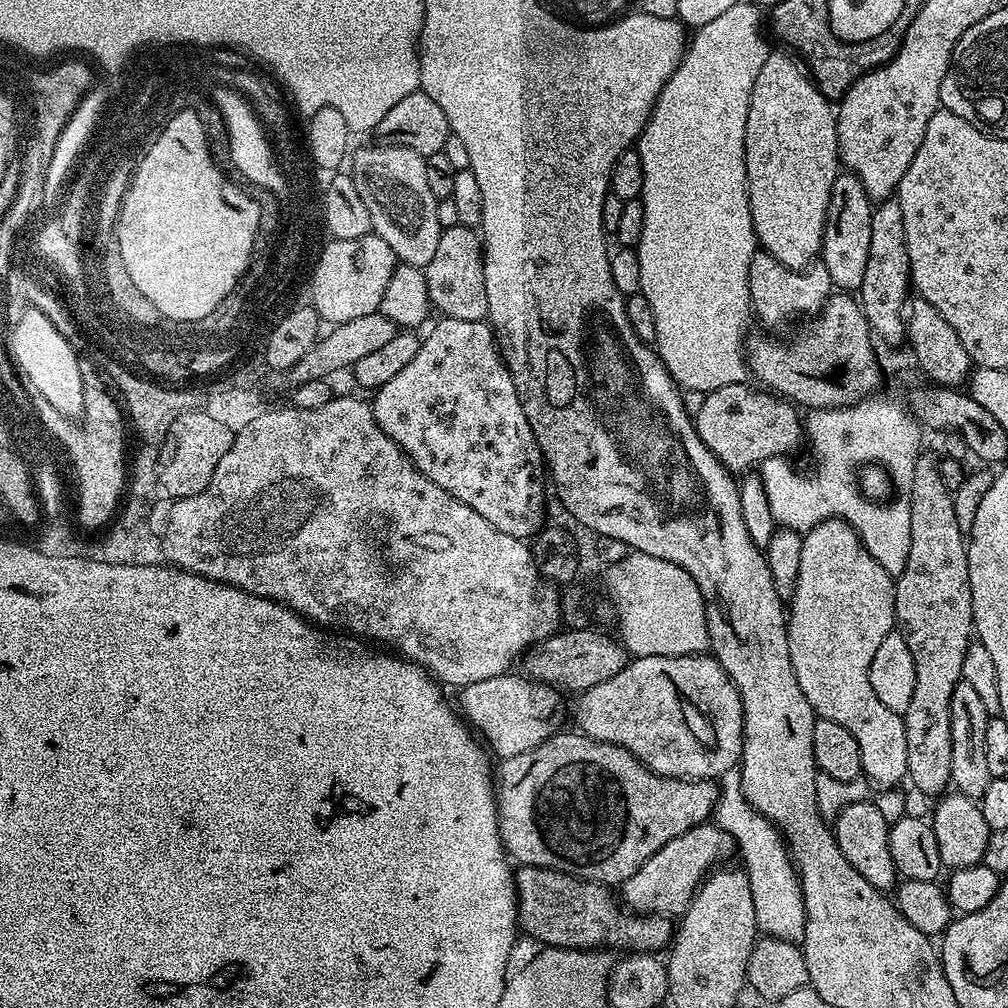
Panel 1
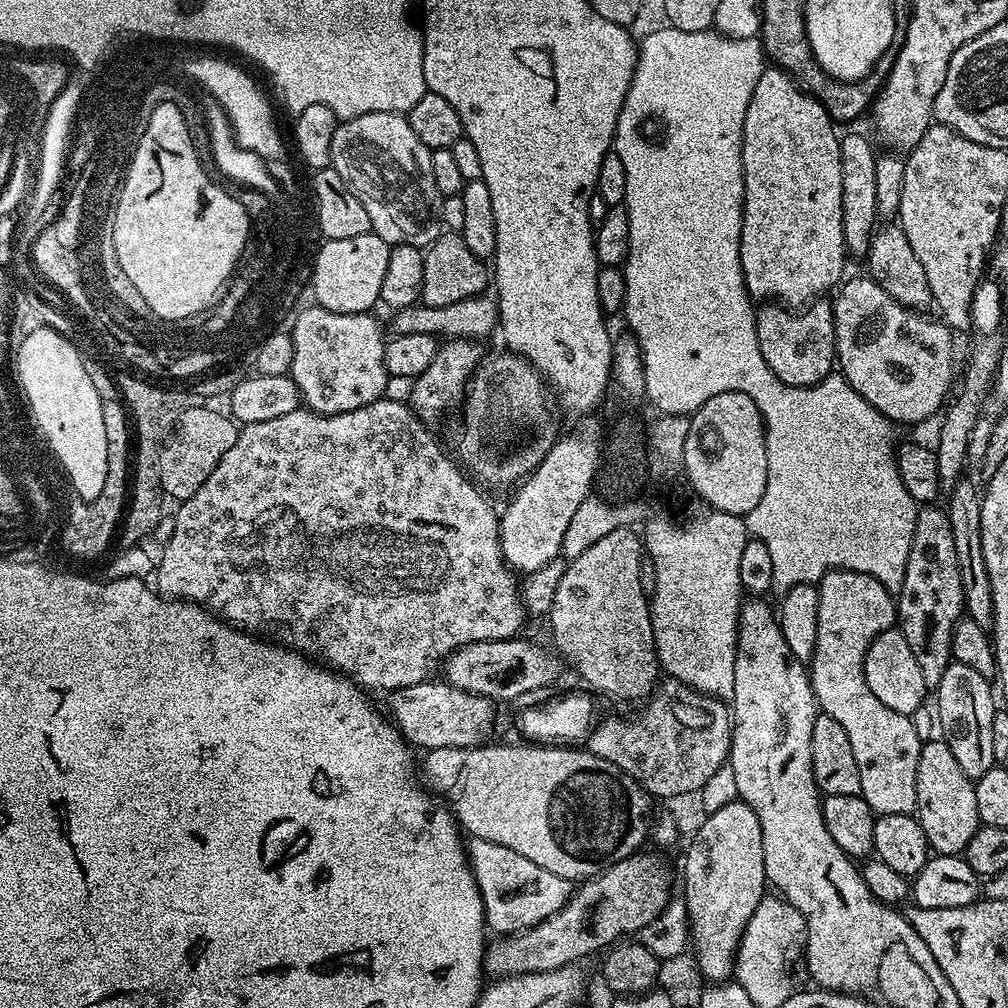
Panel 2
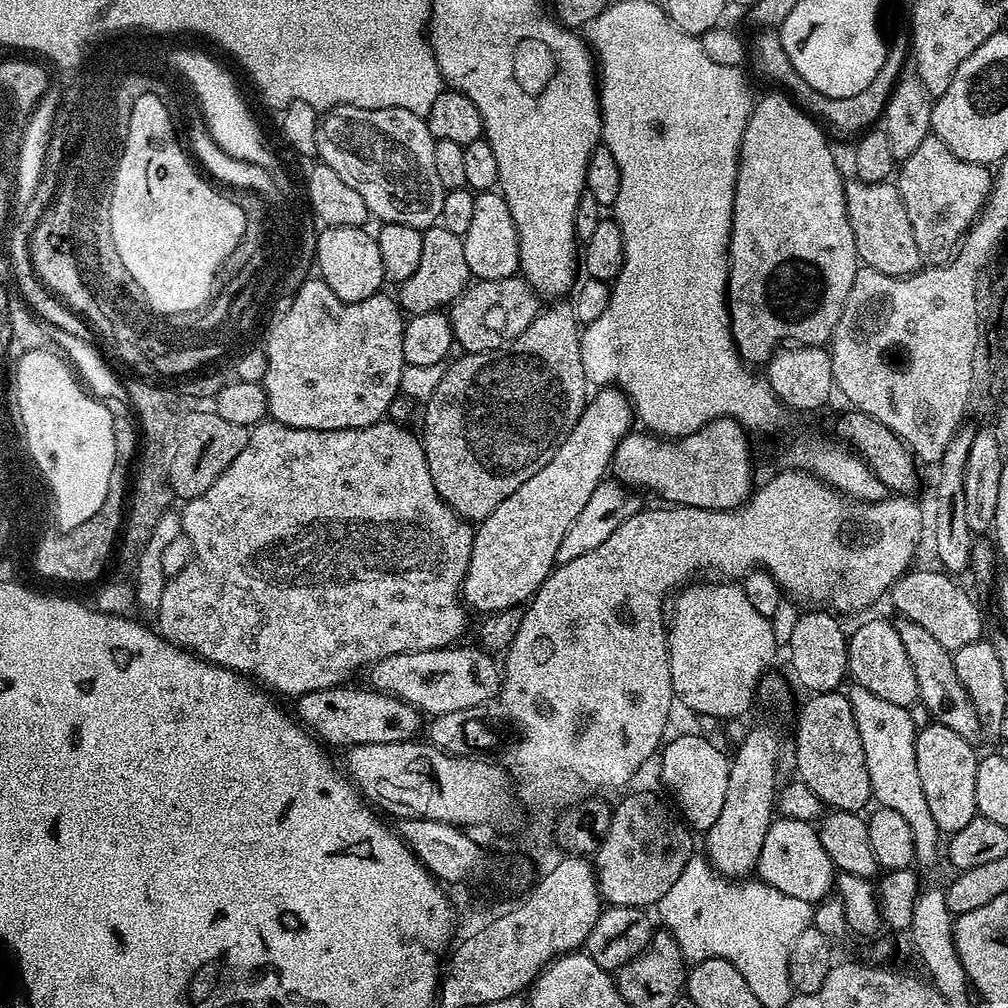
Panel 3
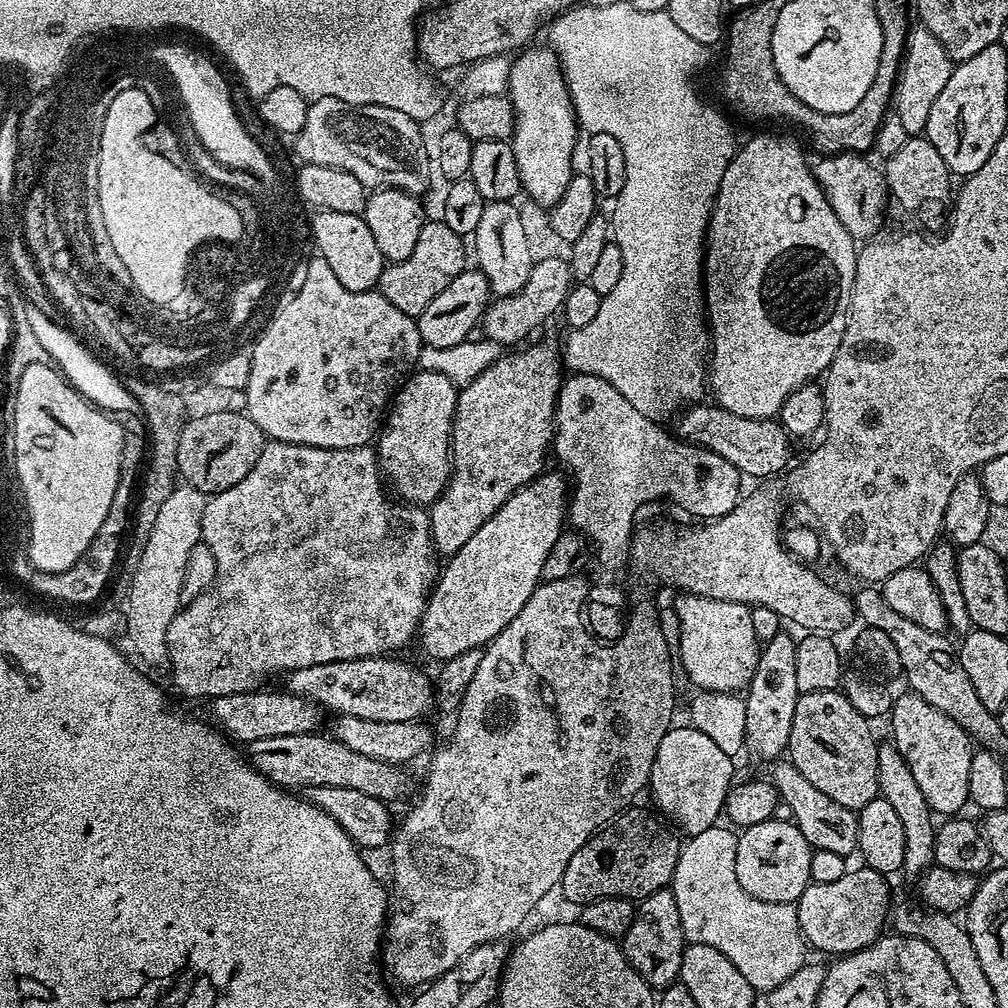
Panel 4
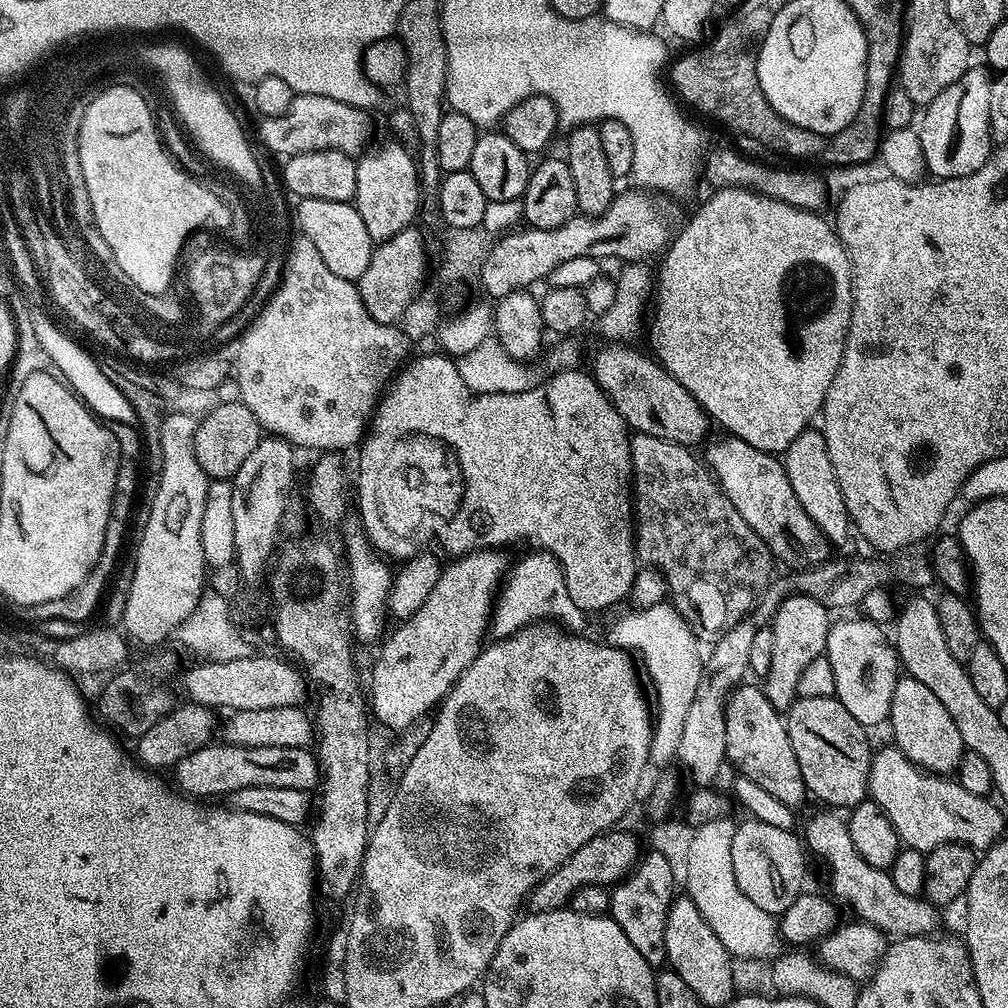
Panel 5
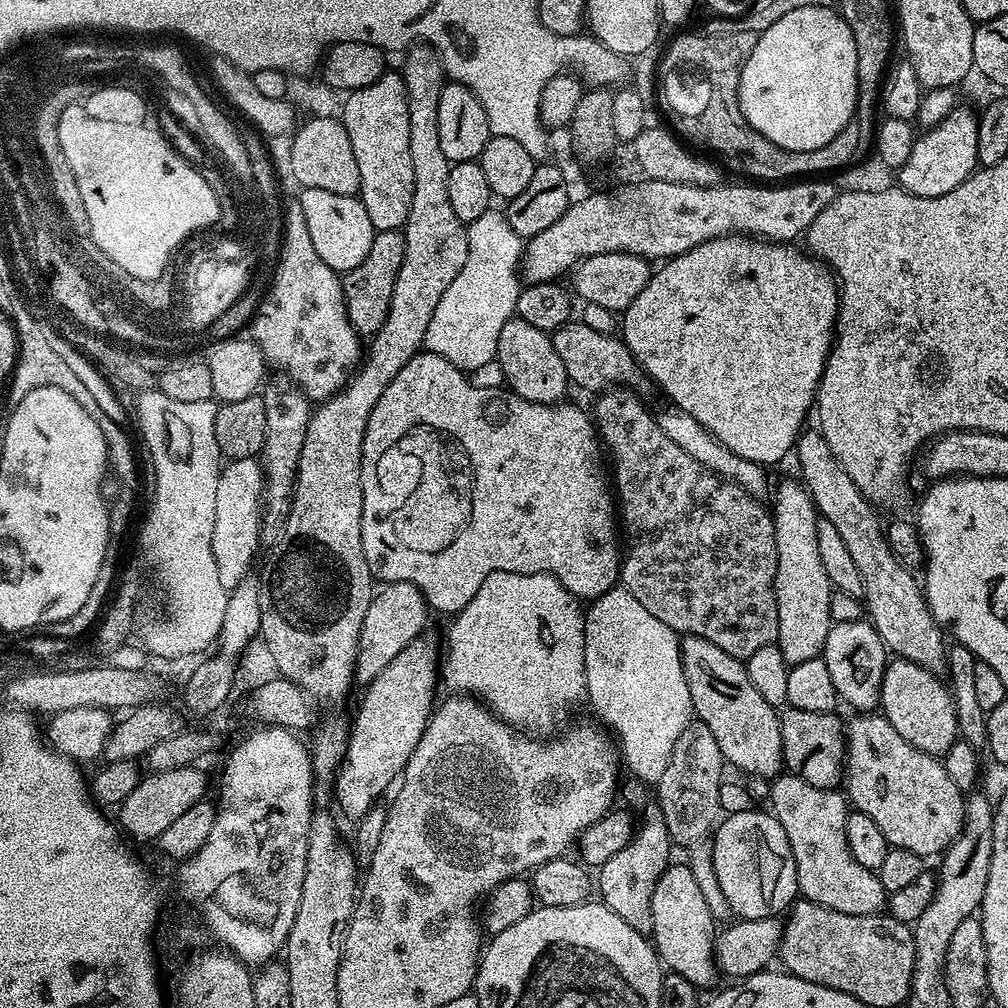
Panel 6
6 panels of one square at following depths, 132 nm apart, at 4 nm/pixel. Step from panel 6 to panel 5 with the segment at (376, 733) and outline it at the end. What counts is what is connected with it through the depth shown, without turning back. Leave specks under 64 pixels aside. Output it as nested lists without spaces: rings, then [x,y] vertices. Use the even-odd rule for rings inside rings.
[[[485,550],[483,552],[470,552],[467,556],[461,556],[451,561],[452,565],[445,567],[438,578],[438,586],[434,586],[434,590],[430,590],[430,598],[426,598],[426,602],[422,602],[422,606],[418,606],[418,610],[408,620],[403,621],[399,626],[387,633],[386,639],[379,645],[380,657],[376,660],[376,665],[372,668],[372,696],[370,692],[370,712],[380,724],[385,724],[388,728],[393,728],[393,733],[399,734],[403,730],[410,728],[417,722],[425,719],[424,715],[431,713],[433,709],[439,705],[444,699],[444,695],[452,689],[458,682],[461,674],[468,669],[470,662],[474,662],[474,658],[479,654],[480,649],[485,647],[486,639],[490,632],[490,621],[494,611],[494,601],[497,599],[498,593],[502,587],[502,581],[505,579],[506,573],[510,568],[510,560],[507,560],[505,553],[500,550]]]

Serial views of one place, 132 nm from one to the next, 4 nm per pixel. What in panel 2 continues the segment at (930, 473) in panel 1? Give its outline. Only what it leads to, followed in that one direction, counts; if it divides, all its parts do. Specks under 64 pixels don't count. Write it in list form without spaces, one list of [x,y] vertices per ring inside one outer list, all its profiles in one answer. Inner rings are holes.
[[[924,506],[916,513],[914,522],[914,542],[910,542],[910,558],[906,560],[906,578],[902,580],[898,595],[895,597],[896,618],[901,634],[910,645],[918,666],[922,666],[922,678],[929,686],[934,686],[946,674],[952,658],[952,635],[956,624],[965,615],[962,574],[959,572],[957,551],[950,518],[943,507]]]

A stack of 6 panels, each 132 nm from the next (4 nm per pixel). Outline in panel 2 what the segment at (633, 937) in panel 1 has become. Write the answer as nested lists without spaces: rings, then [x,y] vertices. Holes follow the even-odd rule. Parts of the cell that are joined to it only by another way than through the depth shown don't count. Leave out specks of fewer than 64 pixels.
[[[472,838],[467,841],[468,865],[476,876],[476,885],[484,903],[484,922],[496,934],[525,932],[538,926],[546,918],[558,914],[562,906],[572,897],[573,881],[558,878],[542,866],[522,858],[522,854],[498,846],[498,842],[486,842],[486,838]]]

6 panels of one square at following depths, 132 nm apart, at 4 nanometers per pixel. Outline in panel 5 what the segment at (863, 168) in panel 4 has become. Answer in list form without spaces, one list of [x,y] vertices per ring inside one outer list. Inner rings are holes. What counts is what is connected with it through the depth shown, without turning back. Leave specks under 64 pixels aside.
[[[720,144],[709,151],[702,160],[702,176],[712,183],[713,189],[745,188],[754,194],[769,196],[775,200],[786,202],[795,208],[804,208],[807,212],[819,213],[820,208],[828,204],[828,188],[820,176],[812,172],[799,172],[796,168],[767,168],[760,160],[731,148],[728,144]]]

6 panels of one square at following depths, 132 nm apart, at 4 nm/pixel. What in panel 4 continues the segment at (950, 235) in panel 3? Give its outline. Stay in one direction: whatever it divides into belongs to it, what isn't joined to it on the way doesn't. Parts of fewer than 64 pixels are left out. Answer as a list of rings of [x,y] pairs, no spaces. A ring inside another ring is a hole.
[[[923,135],[909,136],[906,146],[898,149],[898,154],[883,161],[882,171],[888,184],[891,199],[904,208],[909,208],[926,227],[932,228],[940,220],[940,211],[944,204],[951,205],[954,200],[953,177],[948,171],[946,162],[934,150],[932,143]]]

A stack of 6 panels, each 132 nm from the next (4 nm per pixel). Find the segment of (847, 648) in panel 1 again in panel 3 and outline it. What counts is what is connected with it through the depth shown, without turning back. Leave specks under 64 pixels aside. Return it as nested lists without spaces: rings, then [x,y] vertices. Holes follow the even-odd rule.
[[[853,683],[851,687],[852,689],[847,689],[846,695],[854,710],[854,722],[858,722],[858,738],[862,738],[862,754],[866,754],[866,771],[870,774],[872,800],[881,808],[889,808],[902,814],[902,818],[910,822],[910,834],[914,834],[915,863],[928,868],[939,856],[941,859],[942,833],[938,822],[934,822],[934,818],[930,815],[930,805],[926,802],[926,794],[922,794],[922,782],[918,782],[918,762],[916,761],[918,724],[912,721],[913,713],[909,709],[894,706],[894,702],[886,702],[878,698],[878,694],[870,694],[870,690],[866,690],[858,683]]]

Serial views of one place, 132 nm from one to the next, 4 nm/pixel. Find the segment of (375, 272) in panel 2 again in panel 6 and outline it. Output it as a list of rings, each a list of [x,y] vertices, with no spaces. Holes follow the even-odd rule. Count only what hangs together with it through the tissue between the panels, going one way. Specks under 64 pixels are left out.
[[[313,188],[303,189],[299,194],[298,202],[302,206],[302,214],[306,214],[306,227],[310,230],[314,250],[318,250],[318,258],[338,274],[354,270],[354,266],[361,264],[366,254],[370,254],[370,246],[377,233],[359,195],[347,196]]]

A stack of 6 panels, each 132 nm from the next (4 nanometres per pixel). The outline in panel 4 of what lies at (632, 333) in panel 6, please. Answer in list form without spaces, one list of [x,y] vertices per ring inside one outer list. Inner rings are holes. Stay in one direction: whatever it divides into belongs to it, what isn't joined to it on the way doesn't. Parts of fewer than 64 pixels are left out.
[[[752,136],[745,144],[737,147],[732,160],[726,166],[726,174],[722,174],[722,182],[718,186],[716,200],[712,204],[712,215],[708,217],[708,234],[704,250],[704,308],[706,323],[710,333],[710,359],[708,361],[708,382],[710,392],[716,395],[715,403],[733,414],[743,418],[768,419],[779,417],[782,404],[794,390],[803,384],[811,384],[823,377],[832,364],[834,354],[838,354],[838,346],[842,342],[842,334],[846,330],[846,318],[850,310],[850,294],[854,286],[856,273],[857,241],[838,222],[838,214],[830,206],[820,183],[816,180],[813,165],[808,164],[800,144],[788,136]]]

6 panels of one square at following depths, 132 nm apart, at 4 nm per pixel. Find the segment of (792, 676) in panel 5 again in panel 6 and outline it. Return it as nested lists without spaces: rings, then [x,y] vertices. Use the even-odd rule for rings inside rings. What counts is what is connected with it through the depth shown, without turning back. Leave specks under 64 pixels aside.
[[[796,478],[782,481],[776,488],[776,505],[771,505],[770,511],[776,521],[776,605],[778,606],[776,643],[780,645],[786,662],[791,666],[798,662],[806,662],[806,658],[814,658],[823,653],[824,643],[833,626],[830,598],[834,589],[830,578],[826,578],[826,570],[818,554],[816,529],[818,513],[808,489]]]

